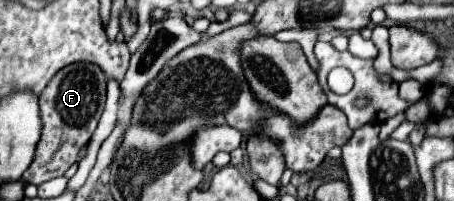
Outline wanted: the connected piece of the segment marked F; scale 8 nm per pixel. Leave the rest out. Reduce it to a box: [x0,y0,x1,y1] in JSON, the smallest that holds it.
[23,65,107,185]

